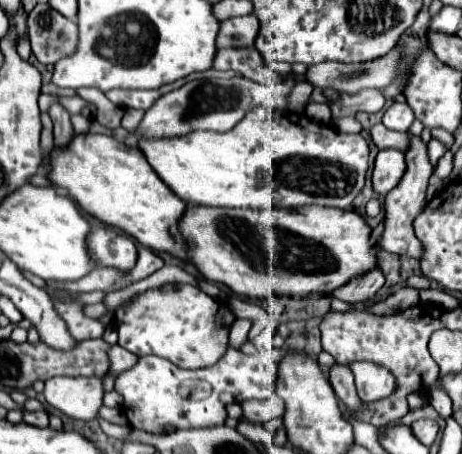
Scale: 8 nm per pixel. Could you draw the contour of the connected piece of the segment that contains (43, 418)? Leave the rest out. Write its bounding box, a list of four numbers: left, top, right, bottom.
[23,411,49,427]

